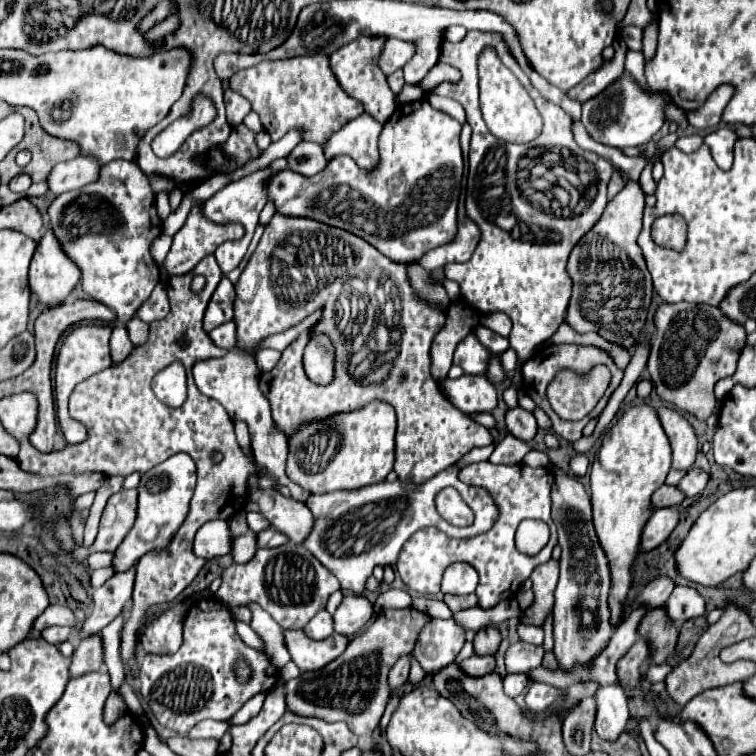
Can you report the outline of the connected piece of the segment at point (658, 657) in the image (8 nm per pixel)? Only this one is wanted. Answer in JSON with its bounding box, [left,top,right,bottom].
[639,606,679,664]

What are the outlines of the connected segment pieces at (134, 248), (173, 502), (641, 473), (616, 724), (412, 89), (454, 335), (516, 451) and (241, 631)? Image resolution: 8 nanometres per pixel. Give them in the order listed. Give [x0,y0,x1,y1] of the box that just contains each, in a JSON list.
[[49,160,163,324],[113,453,195,572],[591,406,671,628],[595,684,629,740],[401,84,423,102],[431,302,477,384],[489,432,533,464],[235,621,264,651]]

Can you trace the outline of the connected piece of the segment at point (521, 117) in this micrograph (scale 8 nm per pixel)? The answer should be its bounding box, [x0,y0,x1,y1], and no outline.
[479,48,541,144]

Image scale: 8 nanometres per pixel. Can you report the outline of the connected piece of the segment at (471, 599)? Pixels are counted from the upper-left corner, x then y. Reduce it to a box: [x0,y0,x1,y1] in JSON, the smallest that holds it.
[443,594,477,614]

